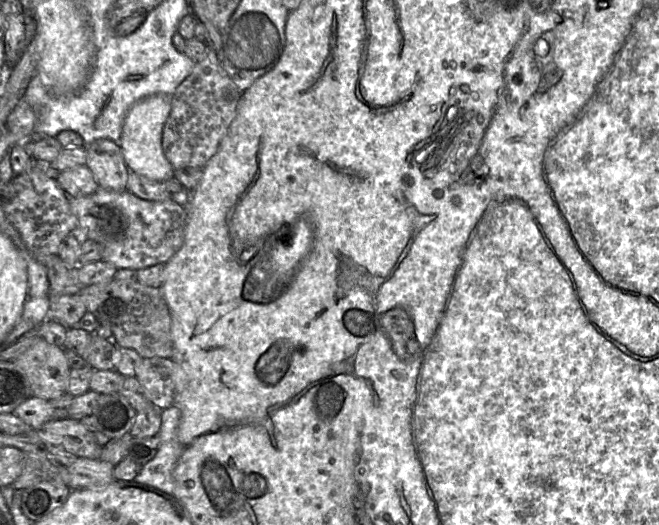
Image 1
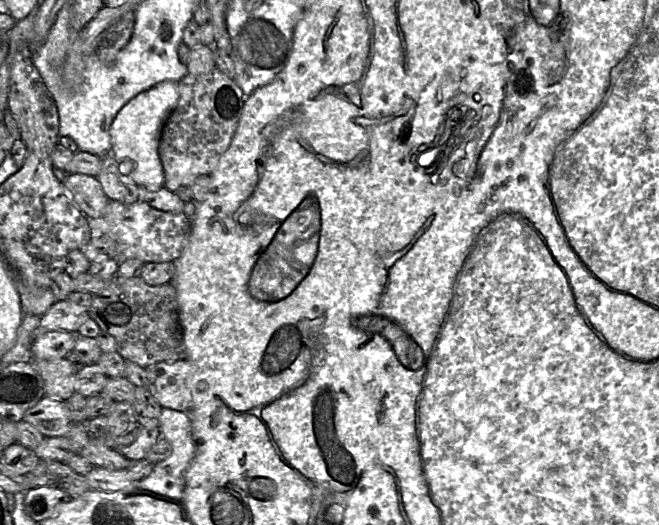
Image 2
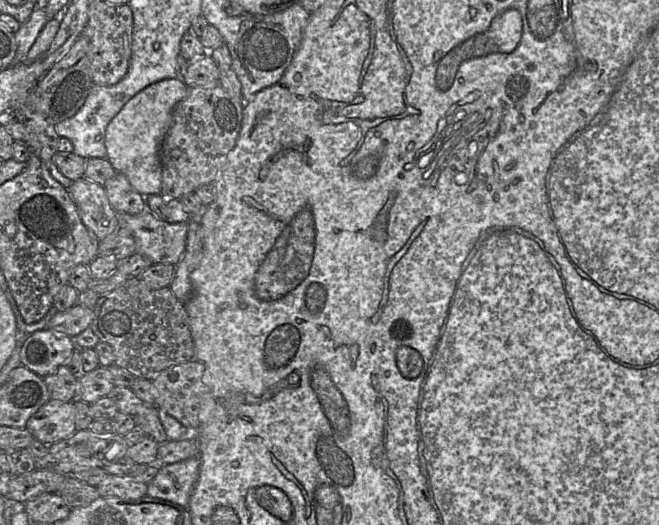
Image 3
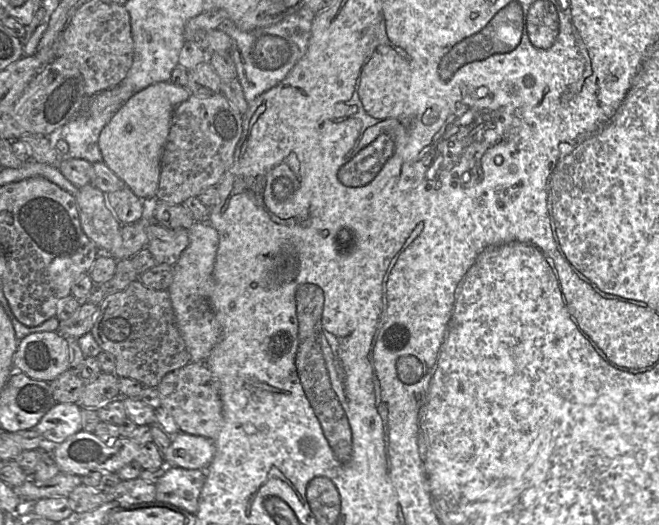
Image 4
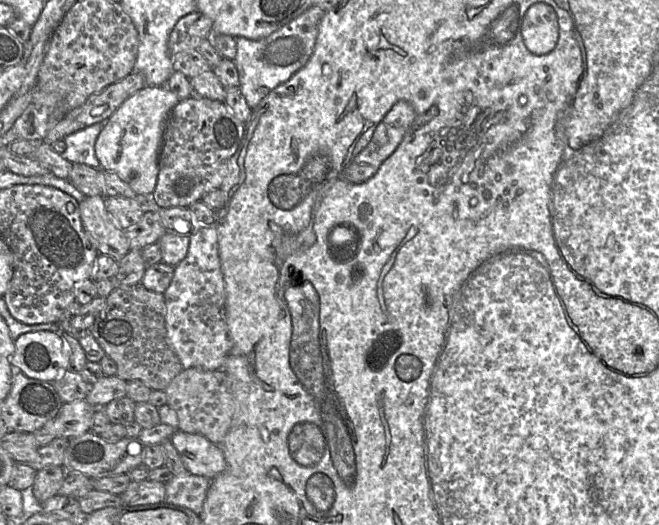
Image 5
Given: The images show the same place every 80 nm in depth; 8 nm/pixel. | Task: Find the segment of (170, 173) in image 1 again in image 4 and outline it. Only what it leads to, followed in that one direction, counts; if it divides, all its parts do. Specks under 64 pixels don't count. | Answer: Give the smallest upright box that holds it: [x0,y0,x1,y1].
[99,82,190,207]

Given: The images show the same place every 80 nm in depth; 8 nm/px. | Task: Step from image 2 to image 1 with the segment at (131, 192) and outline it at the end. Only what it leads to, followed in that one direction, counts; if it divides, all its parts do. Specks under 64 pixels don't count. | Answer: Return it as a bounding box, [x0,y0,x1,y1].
[87,139,129,191]

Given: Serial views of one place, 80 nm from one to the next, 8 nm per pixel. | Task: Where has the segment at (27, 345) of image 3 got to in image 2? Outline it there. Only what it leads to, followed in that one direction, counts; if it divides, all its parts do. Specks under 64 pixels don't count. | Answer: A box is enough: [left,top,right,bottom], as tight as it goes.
[31,331,76,359]

